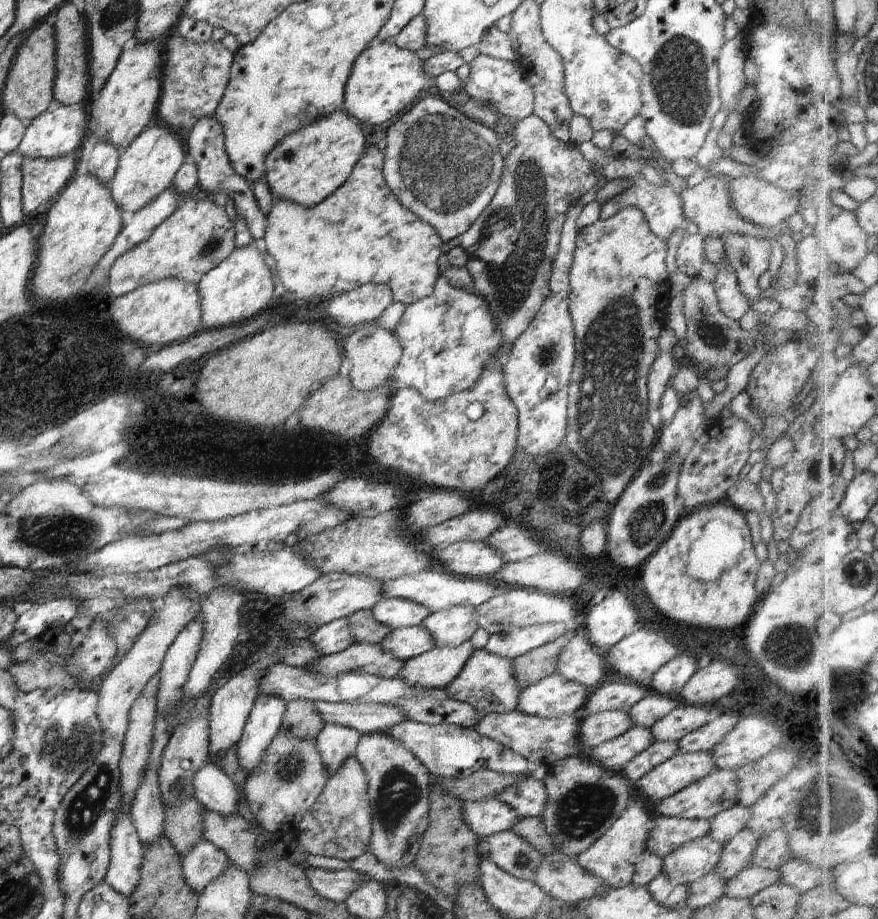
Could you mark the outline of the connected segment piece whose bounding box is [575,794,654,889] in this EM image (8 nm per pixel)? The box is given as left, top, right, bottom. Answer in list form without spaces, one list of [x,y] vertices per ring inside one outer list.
[[[634,794],[626,810],[618,820],[588,850],[578,855],[575,861],[589,875],[600,879],[606,889],[621,889],[631,884],[636,864],[641,861],[642,853],[646,852],[647,832],[654,822],[644,808],[644,798]]]

